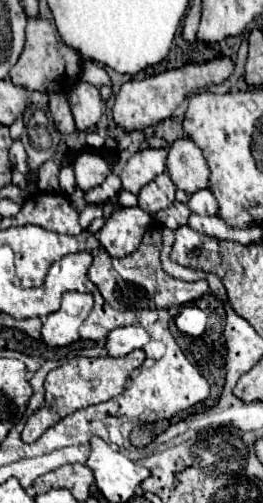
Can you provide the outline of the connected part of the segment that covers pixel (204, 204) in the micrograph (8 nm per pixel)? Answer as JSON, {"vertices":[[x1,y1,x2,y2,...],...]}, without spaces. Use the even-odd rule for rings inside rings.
{"vertices":[[202,189,190,195,188,207,192,213,198,213,198,215,216,215,218,213,218,201,210,189]]}

